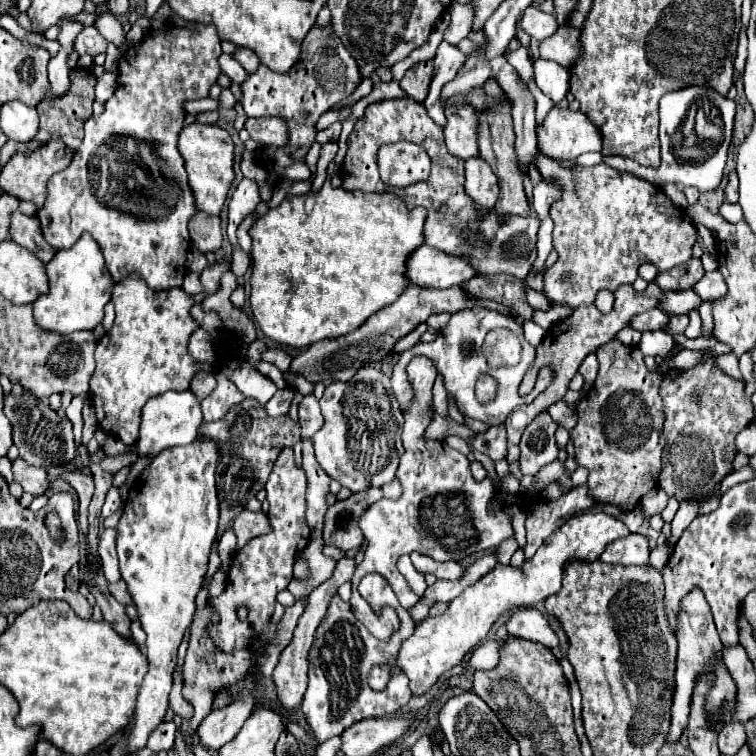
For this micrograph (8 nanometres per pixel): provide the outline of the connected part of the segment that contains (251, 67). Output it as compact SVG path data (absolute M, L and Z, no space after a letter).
M238 49L234 57L246 69L246 73L254 73L258 69L258 65L260 65L258 55L254 51L250 51L250 49Z

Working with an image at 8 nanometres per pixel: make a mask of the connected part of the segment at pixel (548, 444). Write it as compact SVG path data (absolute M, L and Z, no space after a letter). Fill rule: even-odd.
M544 411L522 433L520 439L520 469L538 471L558 457L558 445L554 439L558 423Z

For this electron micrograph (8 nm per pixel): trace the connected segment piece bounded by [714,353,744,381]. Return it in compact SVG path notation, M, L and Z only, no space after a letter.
M728 353L728 355L714 355L714 359L716 359L718 367L720 367L726 375L730 375L732 379L744 381L744 377L742 377L742 373L740 373L740 369L738 369L738 357L736 357L734 353Z

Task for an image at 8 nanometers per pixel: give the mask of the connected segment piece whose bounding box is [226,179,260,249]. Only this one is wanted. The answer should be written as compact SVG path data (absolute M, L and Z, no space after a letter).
M242 179L236 187L230 203L228 203L228 239L232 243L232 249L238 247L236 229L246 219L246 215L254 213L254 207L260 203L260 189L258 183L252 179Z

